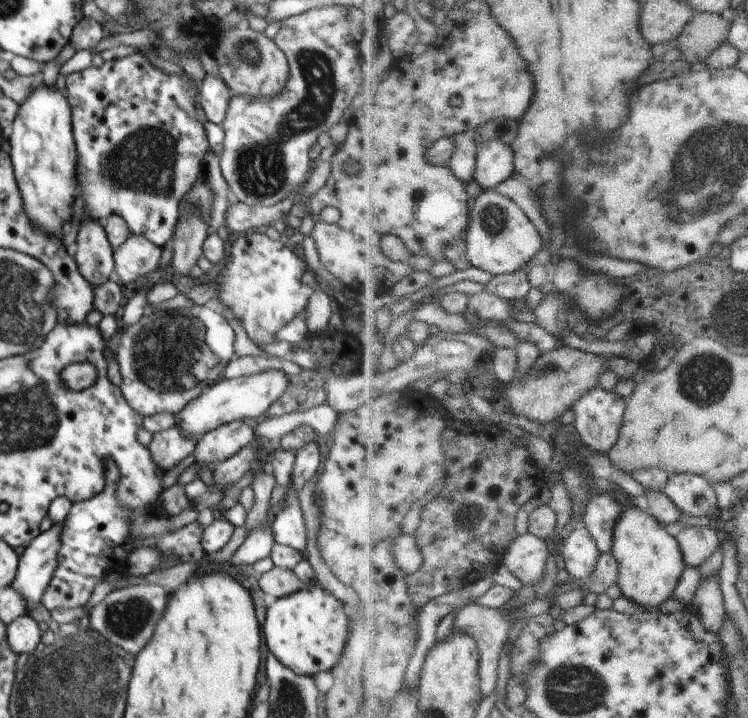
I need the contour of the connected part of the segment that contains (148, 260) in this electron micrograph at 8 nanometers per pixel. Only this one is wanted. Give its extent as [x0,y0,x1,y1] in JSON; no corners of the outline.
[114,236,162,283]

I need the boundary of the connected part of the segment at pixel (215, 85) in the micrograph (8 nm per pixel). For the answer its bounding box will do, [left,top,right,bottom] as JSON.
[200,73,231,124]

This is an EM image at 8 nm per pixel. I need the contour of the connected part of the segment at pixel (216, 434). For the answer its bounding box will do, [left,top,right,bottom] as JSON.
[196,420,255,464]

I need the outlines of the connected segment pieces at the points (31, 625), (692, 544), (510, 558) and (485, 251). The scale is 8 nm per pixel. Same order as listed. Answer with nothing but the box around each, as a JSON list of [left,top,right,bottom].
[[7,613,44,654],[678,524,722,567],[503,533,550,586],[464,189,542,275]]

